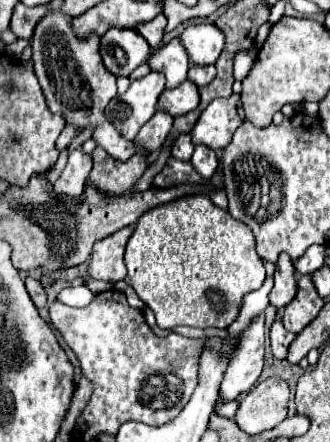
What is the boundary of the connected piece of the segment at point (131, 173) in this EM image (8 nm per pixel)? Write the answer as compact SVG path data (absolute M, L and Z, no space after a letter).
M101 147L93 151L93 169L89 179L97 189L109 195L127 193L147 169L147 161L143 153L135 153L129 161L115 161Z

